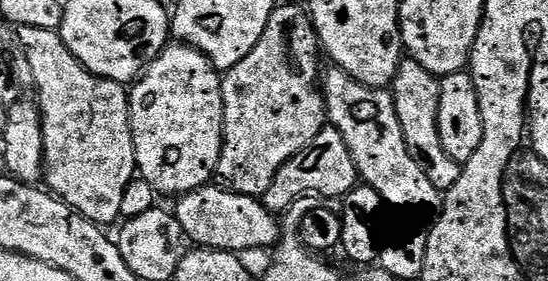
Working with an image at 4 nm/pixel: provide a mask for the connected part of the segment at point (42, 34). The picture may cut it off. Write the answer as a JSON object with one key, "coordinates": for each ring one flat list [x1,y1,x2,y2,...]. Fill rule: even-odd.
{"coordinates":[[25,26,18,29,17,44,23,47,20,48,21,54,29,62,30,81,39,90,37,103,43,115,43,170,46,187,94,224,108,226,114,220,118,221,125,186,129,186,129,182,137,176,128,89,90,72,73,55,69,46,65,46,58,32]]}

